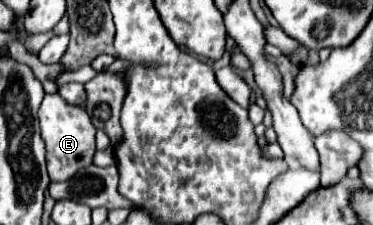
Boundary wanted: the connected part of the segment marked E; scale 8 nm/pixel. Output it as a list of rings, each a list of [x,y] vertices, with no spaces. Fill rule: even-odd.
[[[45,94],[39,106],[41,136],[47,144],[47,172],[53,182],[63,182],[77,174],[81,168],[91,166],[95,154],[95,126],[81,106],[71,106],[55,94]]]

